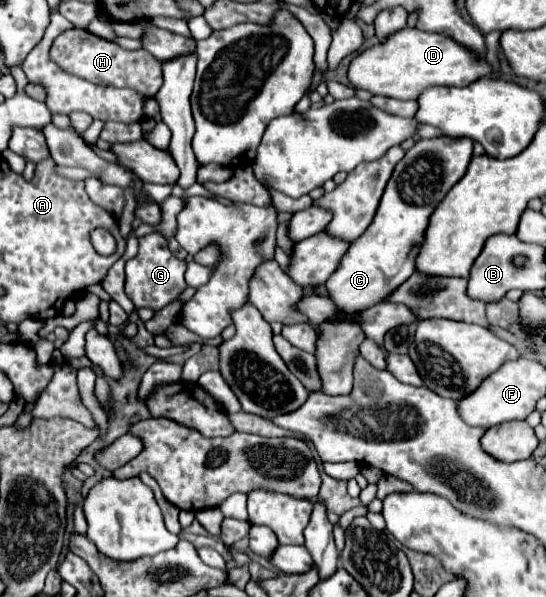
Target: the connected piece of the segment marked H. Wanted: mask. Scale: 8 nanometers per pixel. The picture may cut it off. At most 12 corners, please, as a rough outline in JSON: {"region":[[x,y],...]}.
{"region":[[85,29],[53,41],[51,61],[97,85],[153,97],[161,63]]}

